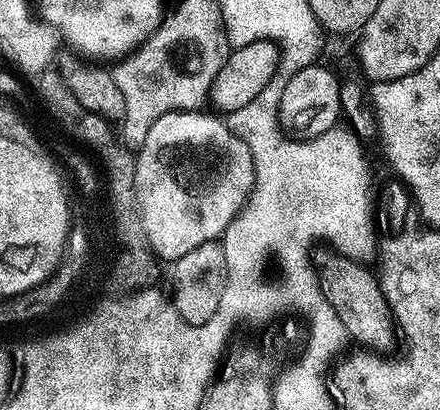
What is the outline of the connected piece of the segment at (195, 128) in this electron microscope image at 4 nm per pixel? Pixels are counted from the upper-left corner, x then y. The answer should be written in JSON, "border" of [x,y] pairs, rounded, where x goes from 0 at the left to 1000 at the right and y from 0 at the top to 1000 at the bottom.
{"border":[[[400,268],[343,302],[318,412],[305,427],[316,515],[339,602],[366,634],[398,634],[464,590],[495,588],[532,549],[530,529],[555,515],[577,463],[575,368],[552,351],[552,341],[543,341],[543,332],[534,332],[534,322],[525,322],[518,295],[502,290],[500,298],[491,276],[466,276],[457,268]]]}

